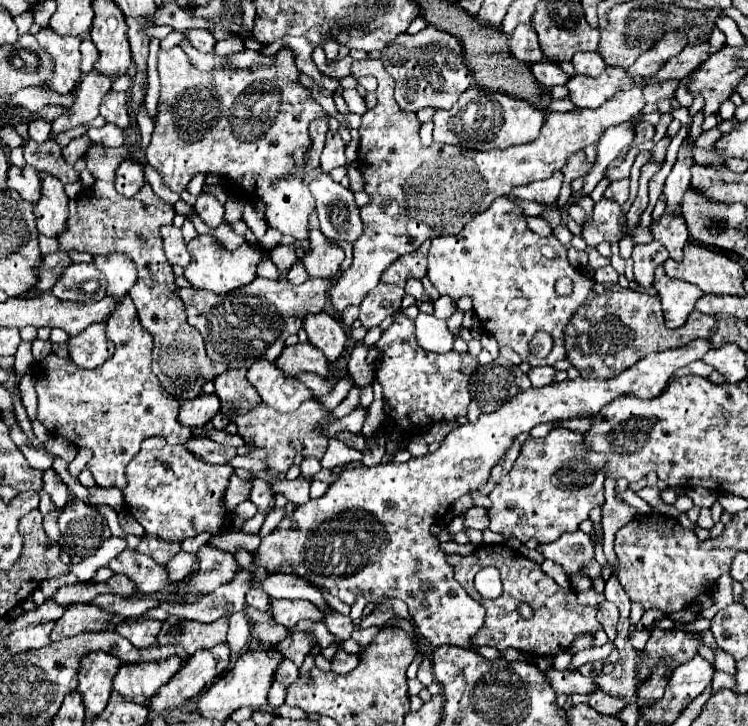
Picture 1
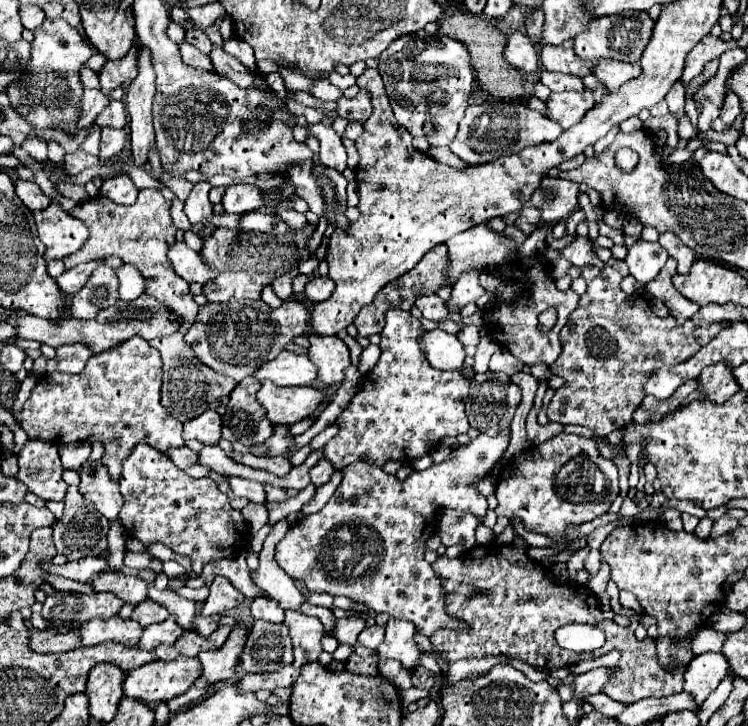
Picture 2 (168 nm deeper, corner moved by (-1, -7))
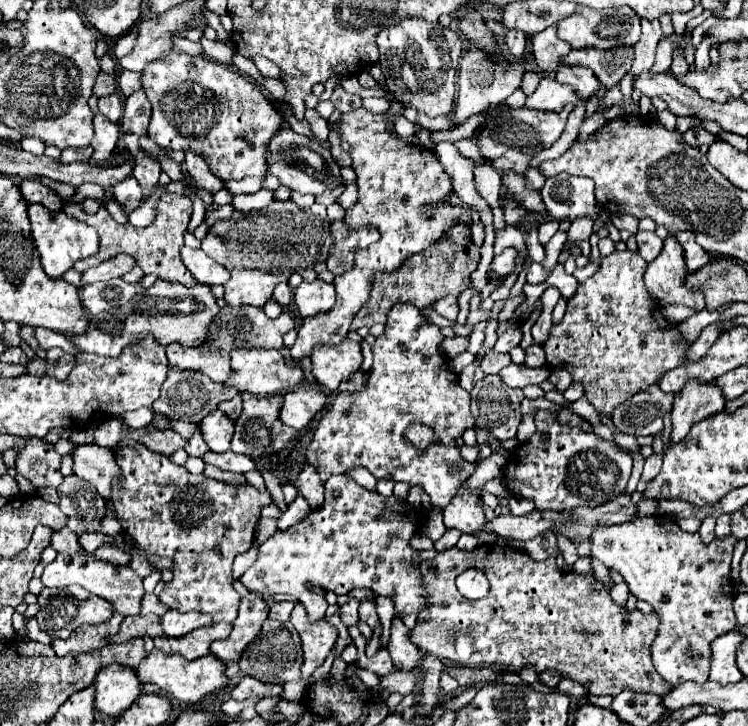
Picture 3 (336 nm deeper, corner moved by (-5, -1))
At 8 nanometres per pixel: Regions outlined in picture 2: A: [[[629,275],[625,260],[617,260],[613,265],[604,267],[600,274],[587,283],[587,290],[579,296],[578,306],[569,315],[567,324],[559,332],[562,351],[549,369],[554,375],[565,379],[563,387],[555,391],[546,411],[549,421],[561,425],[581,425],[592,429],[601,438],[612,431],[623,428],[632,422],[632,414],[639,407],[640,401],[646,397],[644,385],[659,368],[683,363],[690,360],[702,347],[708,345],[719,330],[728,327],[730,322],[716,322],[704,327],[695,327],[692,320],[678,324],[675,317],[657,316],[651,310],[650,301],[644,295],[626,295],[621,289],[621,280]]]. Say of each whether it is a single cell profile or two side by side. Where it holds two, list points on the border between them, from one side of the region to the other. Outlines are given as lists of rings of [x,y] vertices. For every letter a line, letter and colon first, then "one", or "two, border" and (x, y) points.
A: one

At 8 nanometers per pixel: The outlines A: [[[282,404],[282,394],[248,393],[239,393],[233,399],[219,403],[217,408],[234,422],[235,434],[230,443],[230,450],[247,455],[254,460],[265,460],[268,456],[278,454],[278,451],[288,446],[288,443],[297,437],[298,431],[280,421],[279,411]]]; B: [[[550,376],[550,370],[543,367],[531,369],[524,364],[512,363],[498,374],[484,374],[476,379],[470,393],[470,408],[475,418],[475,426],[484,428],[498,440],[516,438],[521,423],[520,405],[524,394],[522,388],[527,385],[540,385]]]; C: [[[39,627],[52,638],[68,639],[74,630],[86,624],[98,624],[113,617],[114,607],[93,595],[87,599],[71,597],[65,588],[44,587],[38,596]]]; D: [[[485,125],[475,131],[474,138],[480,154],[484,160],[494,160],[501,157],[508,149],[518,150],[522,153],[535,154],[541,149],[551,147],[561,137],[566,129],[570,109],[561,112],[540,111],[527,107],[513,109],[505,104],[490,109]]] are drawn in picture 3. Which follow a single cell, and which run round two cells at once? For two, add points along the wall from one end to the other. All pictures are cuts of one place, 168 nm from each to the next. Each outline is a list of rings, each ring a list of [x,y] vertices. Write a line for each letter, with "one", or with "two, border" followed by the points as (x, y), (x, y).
A: two, border (241, 393), (239, 395), (242, 401), (241, 410), (238, 417), (233, 421)
B: two, border (499, 374), (499, 377), (509, 386), (521, 388)
C: one
D: one

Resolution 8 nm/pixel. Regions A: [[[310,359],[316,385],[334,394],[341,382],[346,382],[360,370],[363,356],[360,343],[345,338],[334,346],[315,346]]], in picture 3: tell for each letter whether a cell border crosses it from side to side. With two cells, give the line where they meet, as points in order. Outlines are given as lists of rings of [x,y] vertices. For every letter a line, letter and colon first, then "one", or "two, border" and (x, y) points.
A: one

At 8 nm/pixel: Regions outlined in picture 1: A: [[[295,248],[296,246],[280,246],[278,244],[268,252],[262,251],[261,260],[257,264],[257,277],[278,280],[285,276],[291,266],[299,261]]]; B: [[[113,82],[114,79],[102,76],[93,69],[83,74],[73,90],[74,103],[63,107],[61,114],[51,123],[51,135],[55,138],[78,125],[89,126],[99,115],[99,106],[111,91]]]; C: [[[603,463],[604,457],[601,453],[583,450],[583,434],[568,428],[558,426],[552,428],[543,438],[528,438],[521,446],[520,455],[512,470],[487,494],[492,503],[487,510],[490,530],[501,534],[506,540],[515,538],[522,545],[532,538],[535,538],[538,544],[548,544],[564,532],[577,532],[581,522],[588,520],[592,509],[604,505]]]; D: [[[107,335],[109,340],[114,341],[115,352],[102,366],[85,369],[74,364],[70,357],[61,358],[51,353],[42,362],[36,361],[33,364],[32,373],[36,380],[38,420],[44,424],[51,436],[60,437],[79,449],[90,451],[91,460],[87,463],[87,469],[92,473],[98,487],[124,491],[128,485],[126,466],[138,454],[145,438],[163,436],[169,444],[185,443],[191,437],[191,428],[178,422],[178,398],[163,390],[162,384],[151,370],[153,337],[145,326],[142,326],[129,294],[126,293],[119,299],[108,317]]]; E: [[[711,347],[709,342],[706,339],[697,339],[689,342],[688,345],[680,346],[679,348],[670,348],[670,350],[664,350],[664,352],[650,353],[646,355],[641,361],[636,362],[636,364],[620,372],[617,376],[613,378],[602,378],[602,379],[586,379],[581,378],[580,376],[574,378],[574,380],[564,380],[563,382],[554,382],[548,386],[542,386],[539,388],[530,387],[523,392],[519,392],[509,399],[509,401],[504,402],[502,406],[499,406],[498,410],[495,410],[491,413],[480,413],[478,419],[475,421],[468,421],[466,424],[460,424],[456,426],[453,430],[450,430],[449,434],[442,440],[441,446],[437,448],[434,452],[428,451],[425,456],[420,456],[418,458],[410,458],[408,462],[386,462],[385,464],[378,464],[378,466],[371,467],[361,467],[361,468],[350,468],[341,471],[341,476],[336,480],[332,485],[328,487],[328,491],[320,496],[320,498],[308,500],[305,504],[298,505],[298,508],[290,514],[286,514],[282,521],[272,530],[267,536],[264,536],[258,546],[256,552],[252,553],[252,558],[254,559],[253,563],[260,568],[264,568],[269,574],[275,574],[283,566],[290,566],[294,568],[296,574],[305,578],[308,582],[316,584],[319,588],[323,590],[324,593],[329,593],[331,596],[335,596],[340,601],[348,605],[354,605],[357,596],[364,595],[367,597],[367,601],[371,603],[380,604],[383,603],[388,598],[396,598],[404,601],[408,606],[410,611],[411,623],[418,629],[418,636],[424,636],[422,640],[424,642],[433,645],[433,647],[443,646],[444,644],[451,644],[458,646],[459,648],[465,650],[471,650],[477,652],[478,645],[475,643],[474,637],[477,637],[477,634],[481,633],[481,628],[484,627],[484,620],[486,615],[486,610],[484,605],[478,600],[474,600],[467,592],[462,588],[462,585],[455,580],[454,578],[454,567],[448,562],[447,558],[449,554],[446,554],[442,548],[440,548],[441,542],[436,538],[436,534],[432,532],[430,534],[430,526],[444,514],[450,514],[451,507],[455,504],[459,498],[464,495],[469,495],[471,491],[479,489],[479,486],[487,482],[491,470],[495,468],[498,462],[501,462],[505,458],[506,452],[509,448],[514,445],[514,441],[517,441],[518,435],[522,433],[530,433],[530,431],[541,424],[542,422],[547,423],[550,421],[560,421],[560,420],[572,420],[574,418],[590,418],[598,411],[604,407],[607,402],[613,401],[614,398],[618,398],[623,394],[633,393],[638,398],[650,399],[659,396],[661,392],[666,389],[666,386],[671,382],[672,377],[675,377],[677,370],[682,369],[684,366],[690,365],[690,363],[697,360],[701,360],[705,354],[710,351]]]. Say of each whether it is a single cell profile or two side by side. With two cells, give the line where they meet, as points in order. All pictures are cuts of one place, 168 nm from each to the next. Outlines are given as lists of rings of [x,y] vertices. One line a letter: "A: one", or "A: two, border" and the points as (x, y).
A: two, border (268, 251), (278, 272), (282, 276)
B: one
C: one
D: one
E: one

